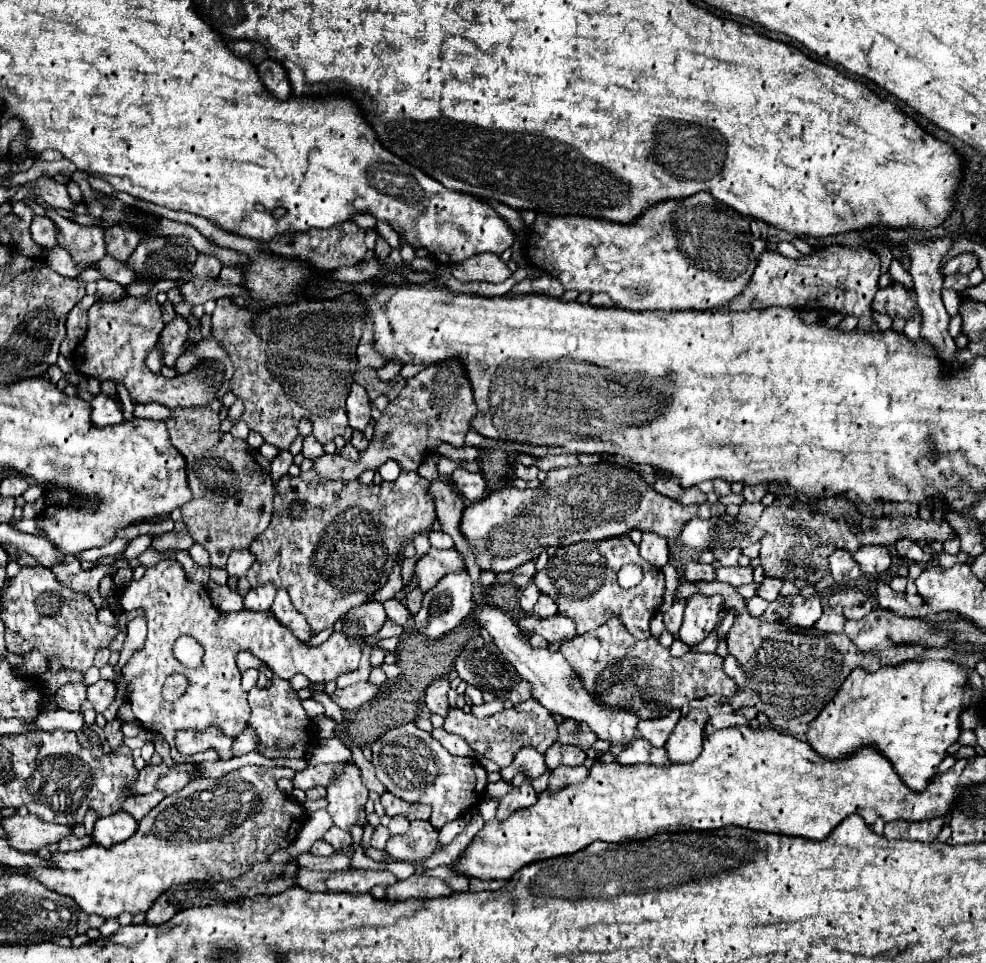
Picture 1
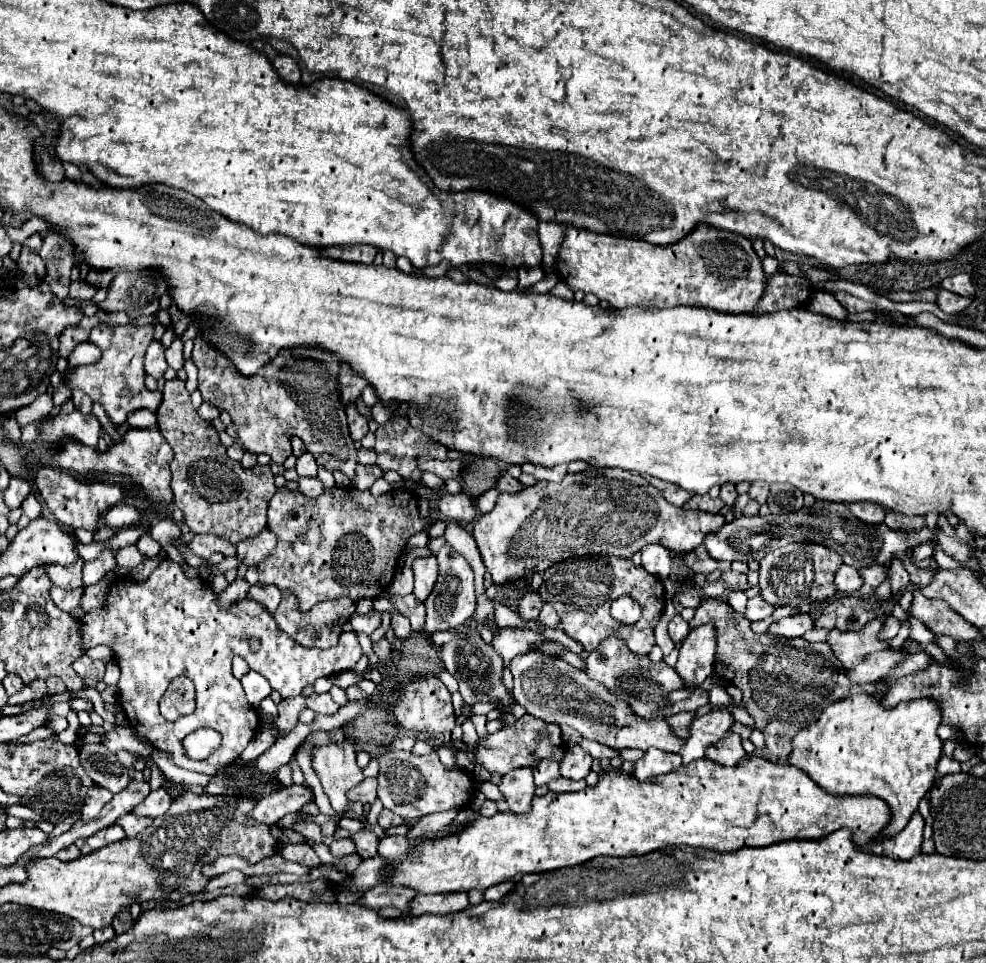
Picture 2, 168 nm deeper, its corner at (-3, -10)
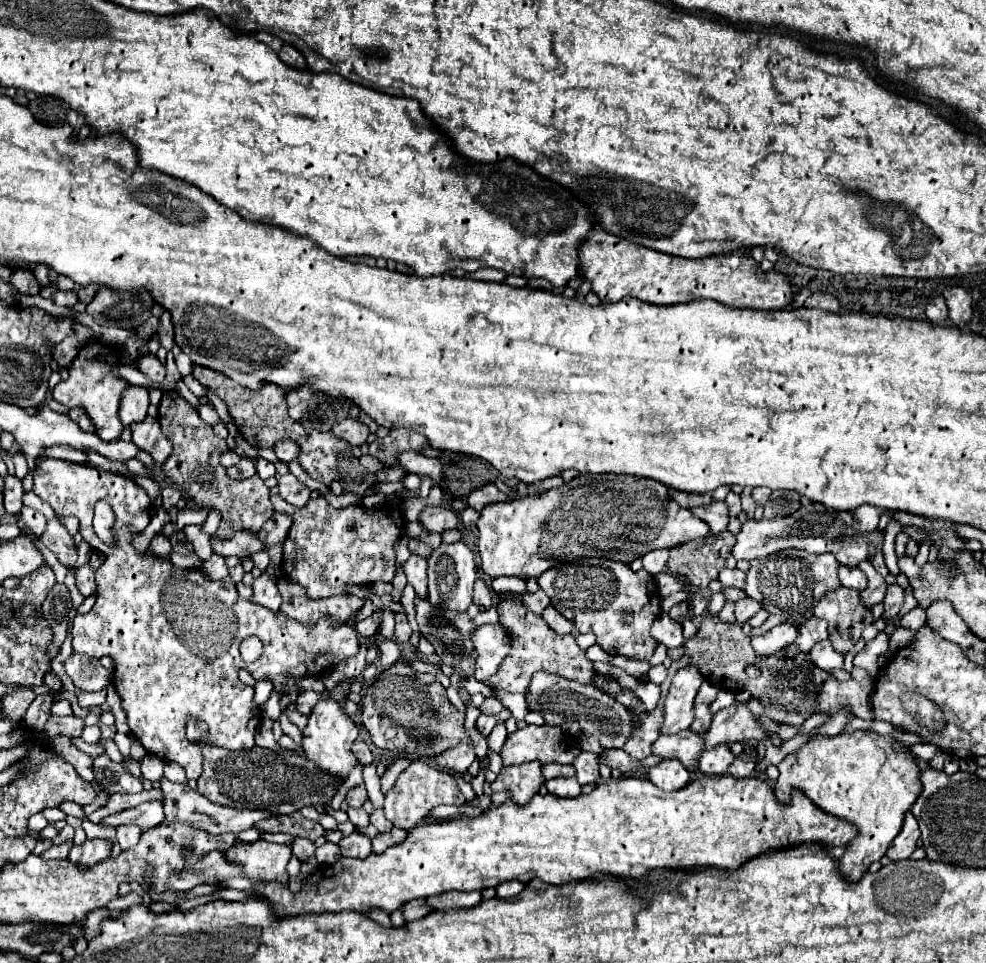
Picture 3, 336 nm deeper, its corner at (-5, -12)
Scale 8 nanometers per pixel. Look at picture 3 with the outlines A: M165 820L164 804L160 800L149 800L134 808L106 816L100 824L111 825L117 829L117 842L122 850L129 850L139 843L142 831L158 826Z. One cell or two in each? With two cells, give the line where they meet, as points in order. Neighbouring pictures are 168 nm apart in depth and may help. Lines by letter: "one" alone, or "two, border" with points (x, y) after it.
A: two, border (115, 826), (119, 824), (133, 824), (142, 830)

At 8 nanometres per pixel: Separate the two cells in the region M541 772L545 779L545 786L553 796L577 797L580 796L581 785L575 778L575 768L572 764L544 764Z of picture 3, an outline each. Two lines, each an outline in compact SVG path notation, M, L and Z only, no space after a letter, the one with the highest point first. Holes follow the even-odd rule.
M544 764L541 772L543 779L551 780L558 777L575 777L576 771L572 764Z
M558 777L546 780L545 786L553 796L577 797L582 793L582 786L579 785L575 777Z

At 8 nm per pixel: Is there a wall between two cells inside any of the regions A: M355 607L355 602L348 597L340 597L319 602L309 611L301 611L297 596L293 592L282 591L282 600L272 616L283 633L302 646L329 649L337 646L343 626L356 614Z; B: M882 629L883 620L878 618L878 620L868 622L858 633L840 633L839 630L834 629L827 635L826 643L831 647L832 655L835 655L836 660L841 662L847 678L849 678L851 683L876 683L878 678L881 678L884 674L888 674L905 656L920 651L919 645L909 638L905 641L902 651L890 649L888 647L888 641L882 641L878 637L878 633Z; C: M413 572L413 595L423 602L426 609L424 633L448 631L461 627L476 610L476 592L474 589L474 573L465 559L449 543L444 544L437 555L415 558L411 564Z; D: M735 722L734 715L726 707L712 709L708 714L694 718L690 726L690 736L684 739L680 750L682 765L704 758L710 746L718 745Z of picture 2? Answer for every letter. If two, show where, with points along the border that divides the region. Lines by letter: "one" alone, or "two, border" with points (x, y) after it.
A: one
B: two, border (888, 648), (869, 654), (856, 665), (845, 670)
C: two, border (436, 556), (437, 574), (432, 589), (423, 602)
D: one

